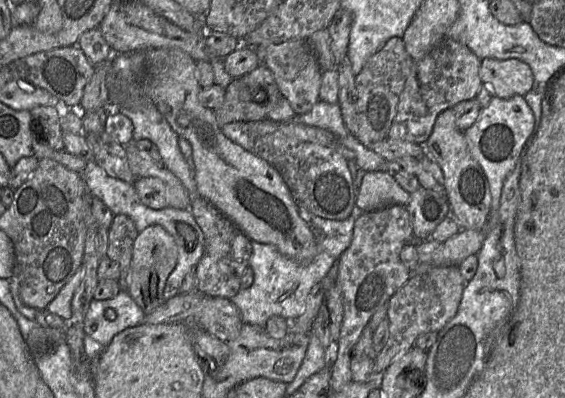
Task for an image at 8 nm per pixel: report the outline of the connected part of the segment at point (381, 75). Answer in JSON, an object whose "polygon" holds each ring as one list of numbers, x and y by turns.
{"polygon":[[394,36,374,53,364,64,356,76,357,92,356,119,358,129,356,138,366,147,387,138,393,120,397,113,400,95,403,92,407,78,410,75,413,60,405,48,401,37]]}

